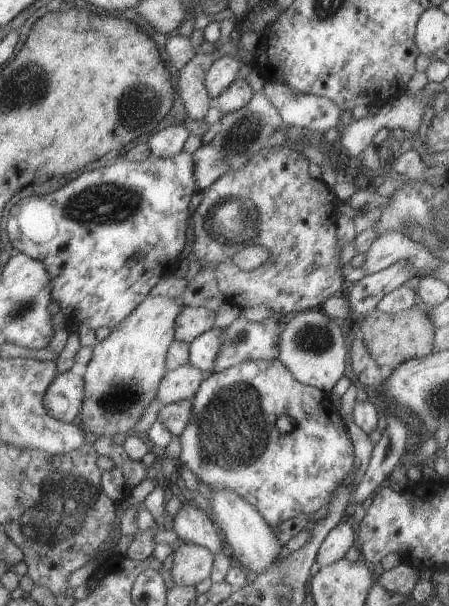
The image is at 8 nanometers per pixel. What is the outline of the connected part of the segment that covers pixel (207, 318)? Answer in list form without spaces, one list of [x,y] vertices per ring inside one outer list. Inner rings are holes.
[[[181,305],[173,326],[174,340],[189,344],[193,338],[203,334],[213,326],[216,311],[203,307],[190,307]]]

